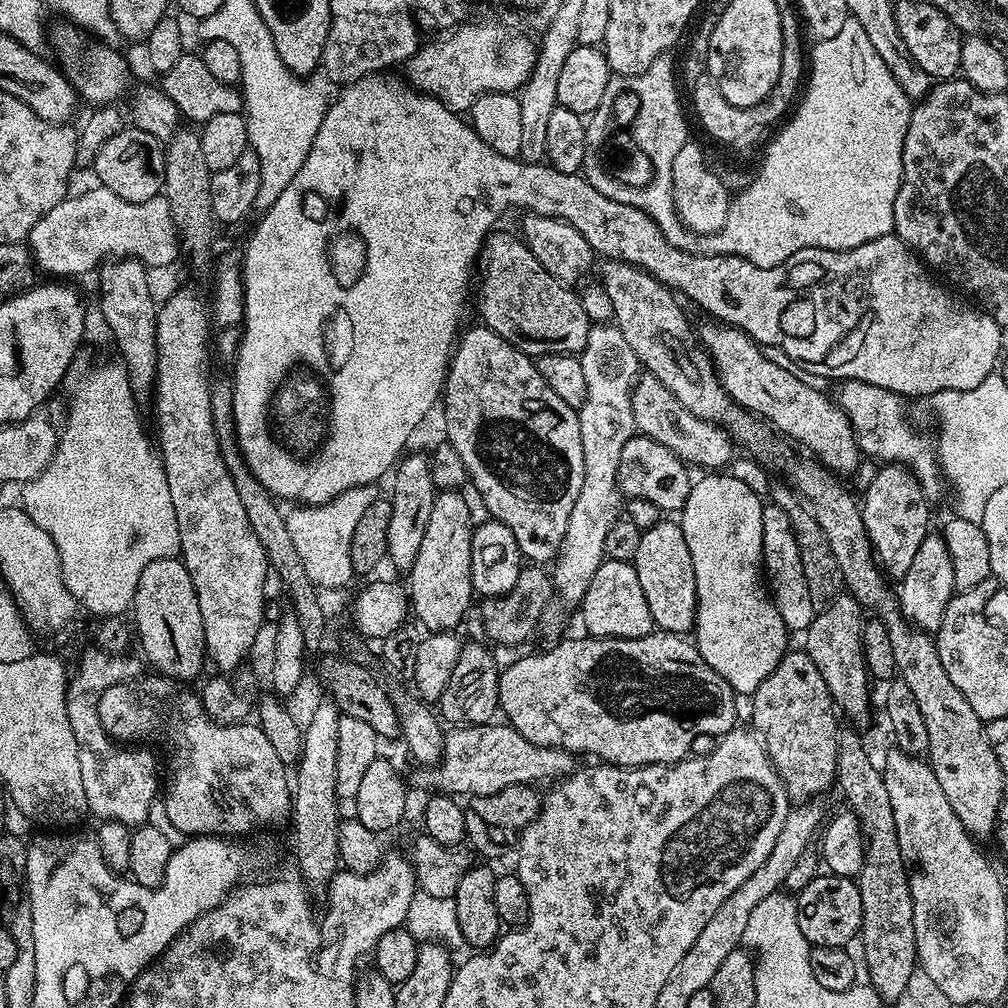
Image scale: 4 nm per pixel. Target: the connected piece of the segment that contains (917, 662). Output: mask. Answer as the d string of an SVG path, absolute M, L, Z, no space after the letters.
M788 456L781 462L780 468L785 472L787 483L795 489L797 495L803 498L810 505L811 512L816 516L818 525L826 534L826 541L830 549L834 552L835 561L838 562L838 569L844 579L847 591L860 604L861 609L875 614L886 626L890 633L890 642L894 646L894 662L899 679L910 686L914 693L914 699L918 702L918 707L922 709L922 719L926 722L926 734L928 735L928 751L926 759L932 765L934 774L938 778L938 783L942 786L942 791L946 793L946 802L950 802L954 814L958 814L958 822L974 838L980 836L991 837L996 831L996 819L1000 813L1000 805L1005 803L1004 780L1006 773L1002 766L998 766L998 758L994 758L994 750L990 750L990 742L984 733L986 724L974 714L974 709L970 707L970 702L962 695L962 690L954 686L950 674L946 674L946 669L942 667L942 658L938 658L936 641L929 633L920 631L914 624L910 624L898 603L897 593L893 585L882 575L879 564L876 563L876 555L872 553L872 543L866 534L866 526L862 522L860 513L861 501L856 500L843 488L841 477L835 472L829 472L823 464L815 459L795 460Z

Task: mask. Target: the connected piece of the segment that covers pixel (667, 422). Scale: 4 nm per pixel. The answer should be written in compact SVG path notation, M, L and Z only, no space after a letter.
M647 374L636 377L636 384L632 387L632 409L639 435L649 436L654 442L662 442L666 450L673 452L689 466L697 464L704 468L700 470L727 469L724 467L731 462L734 449L732 437L719 424L690 414L690 410L686 410L682 402L678 402L678 398L674 398L674 394L670 394L670 390L658 382L658 378Z

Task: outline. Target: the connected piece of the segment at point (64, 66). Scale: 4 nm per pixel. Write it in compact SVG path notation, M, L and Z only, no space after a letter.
M56 22L51 25L50 44L52 40L52 48L60 59L59 67L76 89L79 99L84 102L89 100L92 106L111 105L128 88L128 64L114 49L108 48L112 46L100 42L88 44L87 39L89 37L71 22Z

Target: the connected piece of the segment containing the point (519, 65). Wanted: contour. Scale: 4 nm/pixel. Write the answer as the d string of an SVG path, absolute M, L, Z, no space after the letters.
M476 20L473 24L461 22L449 31L437 35L437 40L421 43L415 54L406 62L408 68L407 83L417 92L428 96L437 96L451 112L464 114L482 94L487 92L516 92L530 78L538 51L534 40L515 32L512 28L503 28L492 20Z

